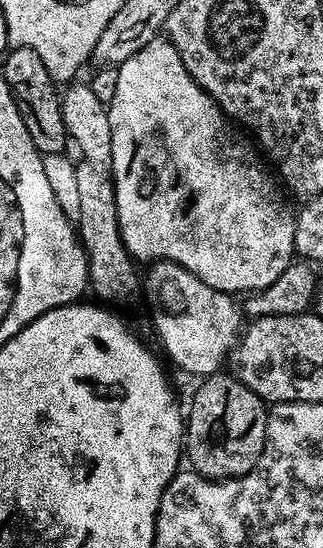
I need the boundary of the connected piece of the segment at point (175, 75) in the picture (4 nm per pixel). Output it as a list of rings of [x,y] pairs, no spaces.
[[[169,40],[148,43],[125,65],[117,66],[117,71],[116,95],[108,102],[112,123],[109,168],[118,200],[120,231],[131,257],[138,263],[175,261],[208,287],[231,295],[252,293],[275,282],[296,257],[296,213],[282,202],[284,189],[279,178],[269,168],[262,169],[264,157],[255,142],[231,124],[221,107],[188,75]]]

